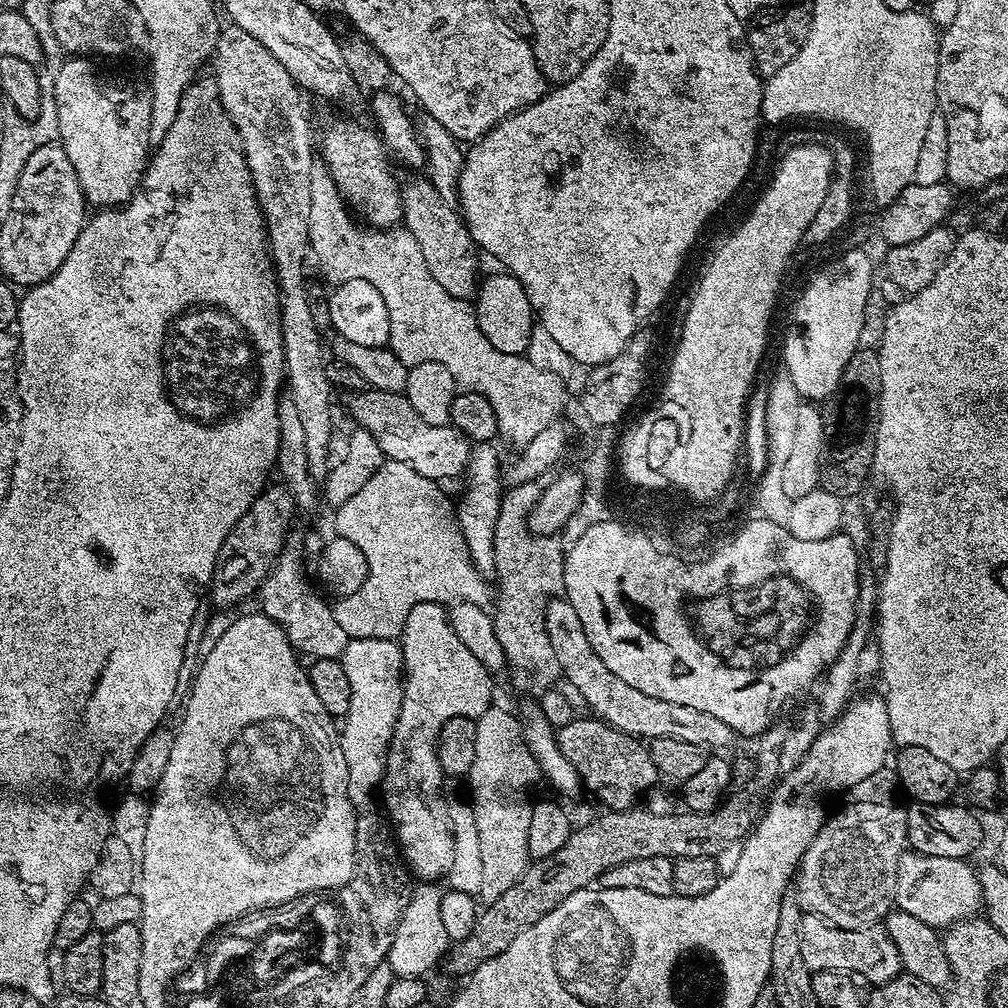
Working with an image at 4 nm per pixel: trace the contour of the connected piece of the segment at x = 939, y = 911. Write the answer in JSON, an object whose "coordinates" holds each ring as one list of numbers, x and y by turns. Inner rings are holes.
{"coordinates":[[906,850,898,858,895,907,935,930,975,917,982,908,980,879,968,863,967,859,938,858]]}

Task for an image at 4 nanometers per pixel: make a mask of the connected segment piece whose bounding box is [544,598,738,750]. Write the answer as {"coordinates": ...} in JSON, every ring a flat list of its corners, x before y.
{"coordinates":[[566,598,549,599,544,607,544,629,550,638,550,646,554,646,554,658,558,658,564,677,574,682,578,694,586,698,595,719,644,742,672,736,678,742,690,742,690,746,705,750,735,746,738,733,726,726,722,718,694,710,694,706,678,706,676,702,666,702,657,696,642,694,634,686,622,682,622,678,610,674,610,670,606,670,606,662,594,654,594,646,590,646,590,638,586,638,586,630,582,630,578,613]]}

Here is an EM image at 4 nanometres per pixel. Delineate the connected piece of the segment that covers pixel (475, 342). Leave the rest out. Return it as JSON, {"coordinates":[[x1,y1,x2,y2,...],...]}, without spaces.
{"coordinates":[[457,300,454,304,448,304,448,308,440,308,440,304,436,304,436,312,432,312,432,308,408,308,408,312,393,312,390,319,390,349,393,354,409,366,427,360,442,362,442,366,450,370,461,389,476,392,489,400,497,418,500,440,509,440,512,444,525,446,534,438,538,438,538,434,542,434,542,430,546,430,548,425,557,419,556,415,563,410,563,382,554,373,543,372,534,361,528,360,527,355,515,356,502,354,502,350,494,350,494,346,486,342,482,330,476,325,473,309,465,301]]}

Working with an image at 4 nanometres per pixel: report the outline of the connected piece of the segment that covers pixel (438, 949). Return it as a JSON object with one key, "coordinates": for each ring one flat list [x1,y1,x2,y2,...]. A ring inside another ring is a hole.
{"coordinates":[[424,882,413,889,410,902,403,912,399,925,396,927,395,937,387,956,387,964,395,977,415,978,423,977,439,959,445,957,450,946,446,930,443,928,440,906,443,889,437,883]]}

